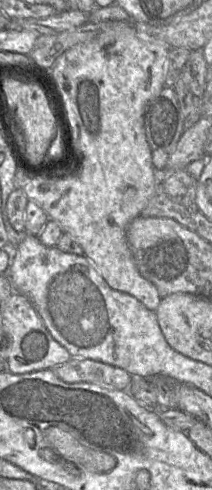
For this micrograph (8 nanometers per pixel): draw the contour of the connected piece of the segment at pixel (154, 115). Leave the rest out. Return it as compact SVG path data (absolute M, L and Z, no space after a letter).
M164 87L146 105L144 130L155 170L166 168L185 131L184 116L173 87Z

